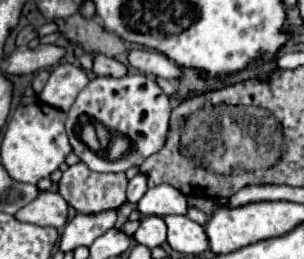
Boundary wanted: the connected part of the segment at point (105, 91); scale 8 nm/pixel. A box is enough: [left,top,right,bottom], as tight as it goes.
[67,73,171,173]

